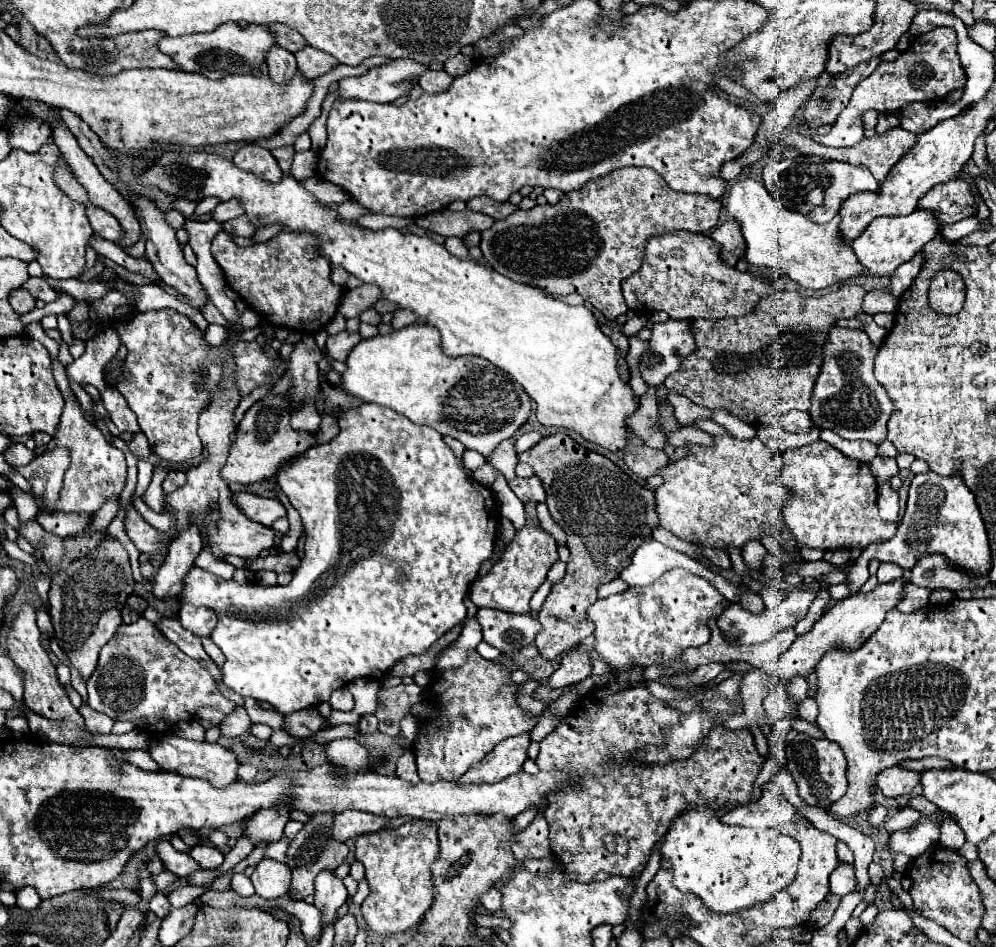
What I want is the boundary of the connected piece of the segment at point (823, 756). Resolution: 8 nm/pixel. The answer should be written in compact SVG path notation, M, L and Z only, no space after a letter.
M798 733L792 741L788 741L786 755L788 755L788 771L792 773L798 785L800 797L808 805L824 809L846 793L846 757L842 757L842 749L838 749L834 741L814 739L810 735Z

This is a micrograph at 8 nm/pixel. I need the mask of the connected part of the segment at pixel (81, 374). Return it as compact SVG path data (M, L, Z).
M102 325L96 337L86 341L84 355L66 367L68 379L78 385L94 385L96 389L104 389L104 367L116 355L118 347L118 333L112 329L112 325Z

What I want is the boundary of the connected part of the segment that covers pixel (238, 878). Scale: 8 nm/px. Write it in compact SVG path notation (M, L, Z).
M243 872L235 874L232 877L230 887L239 896L244 898L250 897L250 888L251 888L251 896L255 894L255 889L253 887L250 878L248 878Z

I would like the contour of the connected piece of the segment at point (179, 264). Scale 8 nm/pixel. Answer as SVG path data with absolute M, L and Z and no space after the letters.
M132 199L132 205L136 207L136 213L138 213L138 219L140 219L140 225L142 225L142 233L146 235L146 257L150 259L150 263L154 265L154 271L158 273L158 277L172 285L174 289L178 289L180 293L188 295L190 301L192 301L192 307L200 309L202 305L206 305L206 297L204 297L204 291L202 291L202 285L196 277L196 269L190 267L186 261L184 261L184 255L182 255L182 247L180 243L176 241L176 235L174 235L174 229L168 227L168 223L164 221L164 213L150 201L146 199Z

